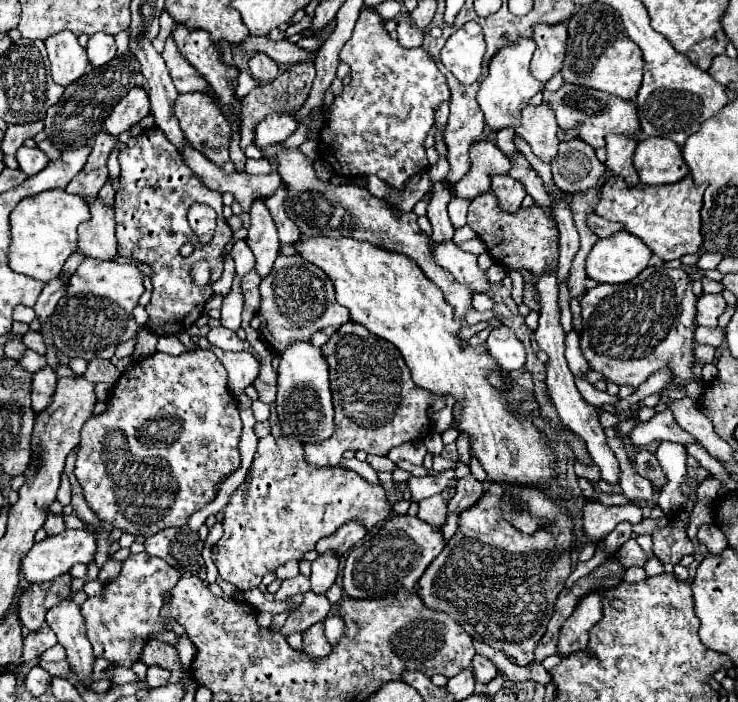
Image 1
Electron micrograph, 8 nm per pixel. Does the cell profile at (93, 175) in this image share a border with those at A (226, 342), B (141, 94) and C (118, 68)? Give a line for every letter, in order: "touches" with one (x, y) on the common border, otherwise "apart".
A: apart
B: touches (110, 133)
C: touches (95, 136)

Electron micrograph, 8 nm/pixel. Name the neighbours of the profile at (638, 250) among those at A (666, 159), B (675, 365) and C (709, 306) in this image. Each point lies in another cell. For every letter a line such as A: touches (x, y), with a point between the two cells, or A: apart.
A: apart
B: touches (624, 282)
C: apart

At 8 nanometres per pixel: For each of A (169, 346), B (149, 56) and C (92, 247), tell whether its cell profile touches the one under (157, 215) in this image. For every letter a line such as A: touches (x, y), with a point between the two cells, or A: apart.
A: touches (168, 335)
B: touches (167, 137)
C: touches (114, 229)

